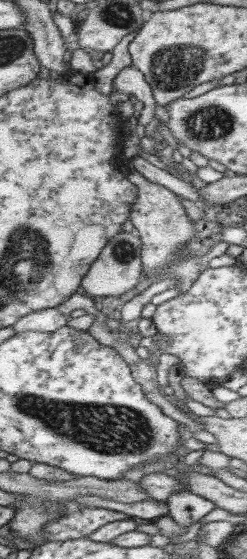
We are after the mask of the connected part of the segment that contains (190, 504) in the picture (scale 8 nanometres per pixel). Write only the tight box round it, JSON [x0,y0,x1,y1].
[168,490,219,527]

